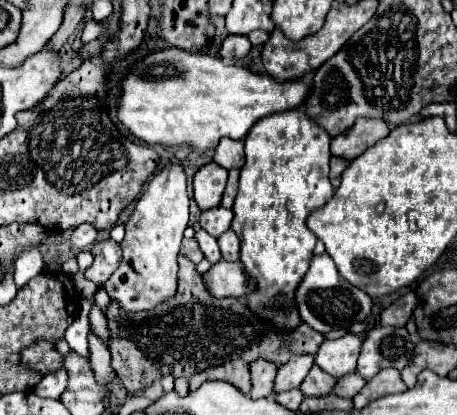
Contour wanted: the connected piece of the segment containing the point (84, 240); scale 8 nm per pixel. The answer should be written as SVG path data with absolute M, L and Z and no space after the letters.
M80 224L72 234L70 234L70 246L74 248L74 252L82 252L88 250L94 242L96 242L98 230L92 228L92 224Z

